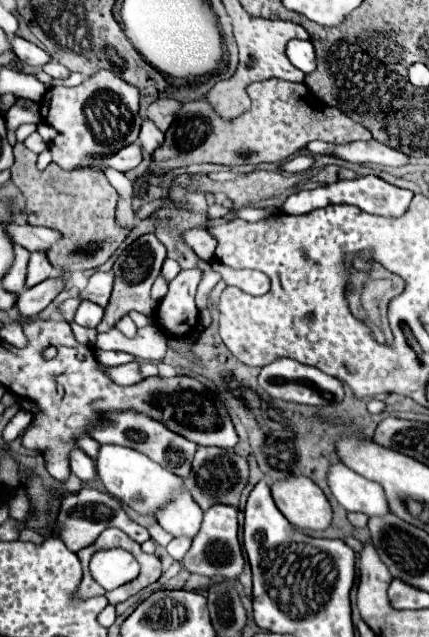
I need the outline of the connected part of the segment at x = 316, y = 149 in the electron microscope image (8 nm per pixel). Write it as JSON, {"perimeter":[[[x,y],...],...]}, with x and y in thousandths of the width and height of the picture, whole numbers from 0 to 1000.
{"perimeter":[[[876,220],[862,223],[821,223],[821,226],[802,226],[802,229],[783,229],[783,226],[760,226],[751,221],[727,221],[713,229],[727,242],[779,242],[797,251],[816,254],[872,254],[872,257],[890,257],[890,261],[909,261],[909,264],[932,264],[951,257],[951,245],[895,229]]]}

